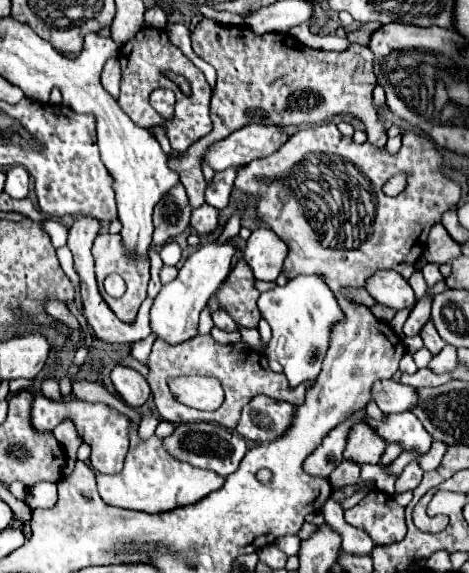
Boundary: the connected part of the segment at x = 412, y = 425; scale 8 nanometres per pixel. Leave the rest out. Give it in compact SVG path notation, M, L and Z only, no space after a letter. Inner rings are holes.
M411 412L385 416L383 420L373 420L369 416L363 416L361 422L369 424L375 430L375 434L379 434L387 444L399 444L403 452L425 454L433 442L423 424Z

